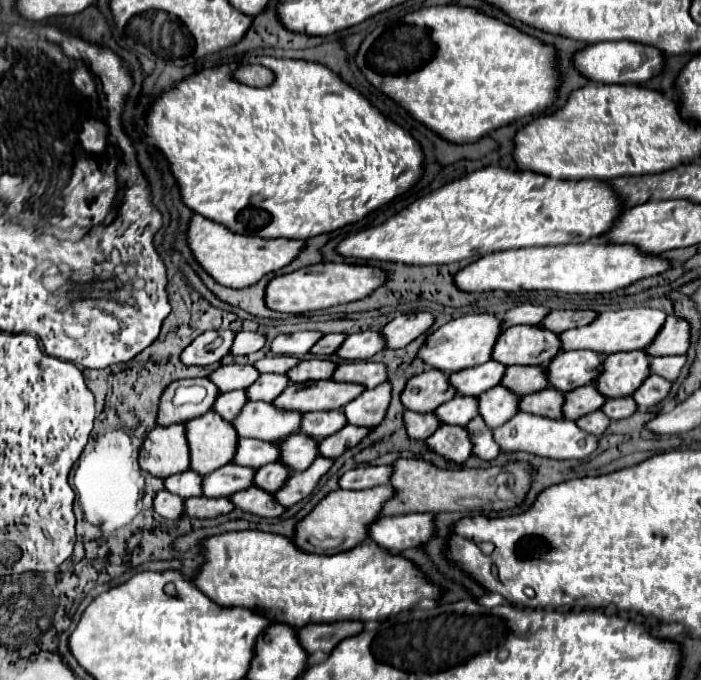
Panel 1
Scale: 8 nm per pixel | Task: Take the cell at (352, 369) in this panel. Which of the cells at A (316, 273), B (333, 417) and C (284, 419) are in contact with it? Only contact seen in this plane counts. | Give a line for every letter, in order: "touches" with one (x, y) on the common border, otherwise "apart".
A: apart
B: apart
C: apart

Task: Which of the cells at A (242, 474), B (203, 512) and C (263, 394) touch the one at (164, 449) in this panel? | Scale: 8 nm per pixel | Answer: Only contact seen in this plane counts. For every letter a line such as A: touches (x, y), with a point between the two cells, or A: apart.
A: apart
B: apart
C: apart

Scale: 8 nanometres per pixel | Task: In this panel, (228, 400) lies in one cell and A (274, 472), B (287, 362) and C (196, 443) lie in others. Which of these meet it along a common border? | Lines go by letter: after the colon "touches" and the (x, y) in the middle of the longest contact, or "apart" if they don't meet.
A: apart
B: apart
C: touches (220, 416)

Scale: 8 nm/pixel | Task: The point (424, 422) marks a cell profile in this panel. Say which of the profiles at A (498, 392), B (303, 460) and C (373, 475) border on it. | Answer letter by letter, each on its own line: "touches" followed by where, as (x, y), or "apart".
A: apart
B: apart
C: apart

